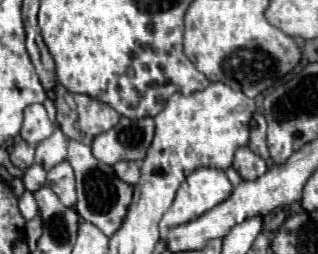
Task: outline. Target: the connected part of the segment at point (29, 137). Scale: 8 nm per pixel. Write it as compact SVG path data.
M30 105L24 109L24 125L20 137L28 145L38 145L40 141L48 139L54 133L54 123L48 119L44 105Z

